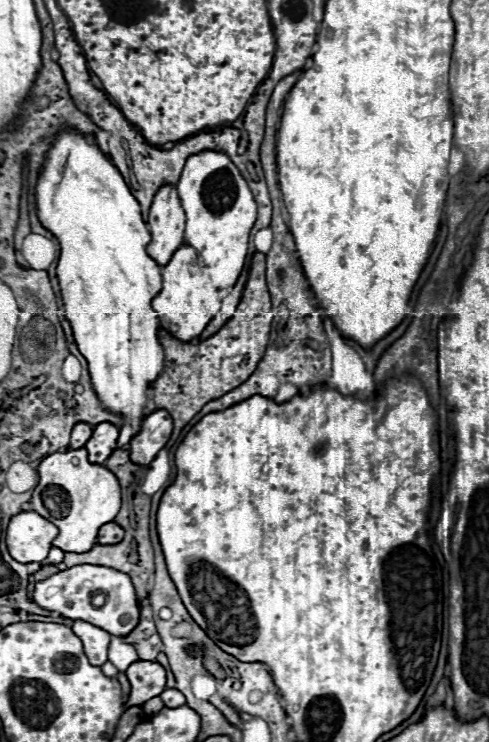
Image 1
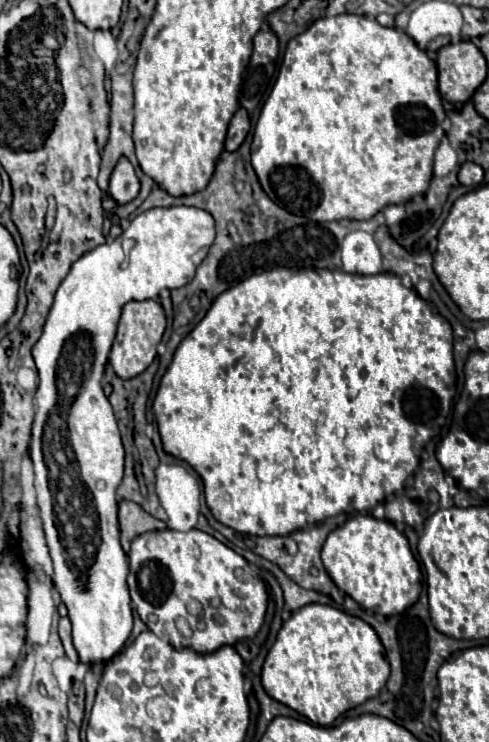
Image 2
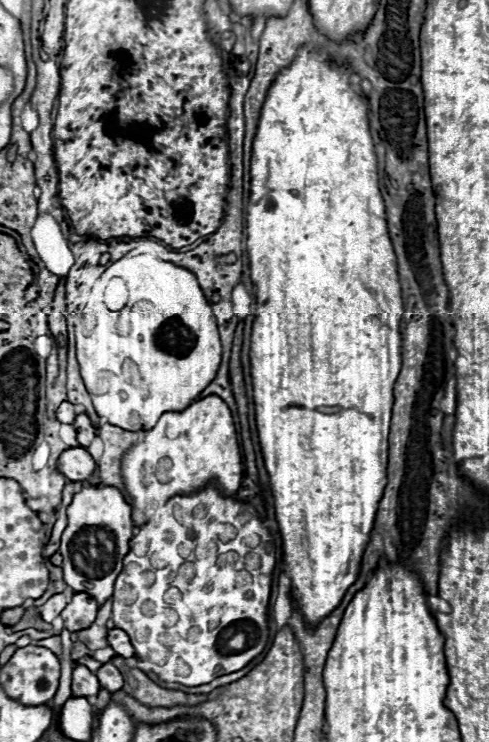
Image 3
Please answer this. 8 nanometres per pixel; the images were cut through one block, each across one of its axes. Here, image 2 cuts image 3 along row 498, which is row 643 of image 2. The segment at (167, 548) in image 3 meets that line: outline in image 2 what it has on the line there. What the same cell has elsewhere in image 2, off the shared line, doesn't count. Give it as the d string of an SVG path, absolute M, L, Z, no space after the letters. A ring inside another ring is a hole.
M154 530L146 532L132 542L130 550L130 574L128 574L128 590L136 612L142 622L152 630L158 638L170 642L178 650L194 650L198 654L210 654L226 644L234 646L240 640L250 640L256 636L264 622L266 614L266 584L260 574L250 568L250 564L236 554L232 548L216 540L214 536L202 530L176 532L176 530ZM200 604L202 612L194 614L194 606ZM198 616L198 618L196 618Z

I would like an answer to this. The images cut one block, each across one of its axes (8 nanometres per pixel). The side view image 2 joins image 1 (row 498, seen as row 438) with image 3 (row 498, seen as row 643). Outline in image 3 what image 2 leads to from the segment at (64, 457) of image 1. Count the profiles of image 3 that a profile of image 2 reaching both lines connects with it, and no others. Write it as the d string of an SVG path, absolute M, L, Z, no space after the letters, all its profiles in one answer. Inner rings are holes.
M84 486L74 494L68 506L68 526L62 534L60 554L64 556L64 580L74 592L90 592L102 606L114 590L114 580L122 572L122 560L128 552L134 524L130 520L130 504L114 486Z

